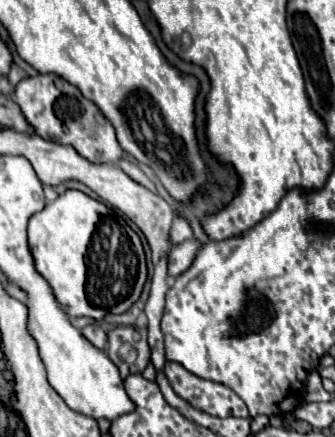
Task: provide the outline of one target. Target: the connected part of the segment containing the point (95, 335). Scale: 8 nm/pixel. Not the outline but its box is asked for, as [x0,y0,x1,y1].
[80,326,108,350]

